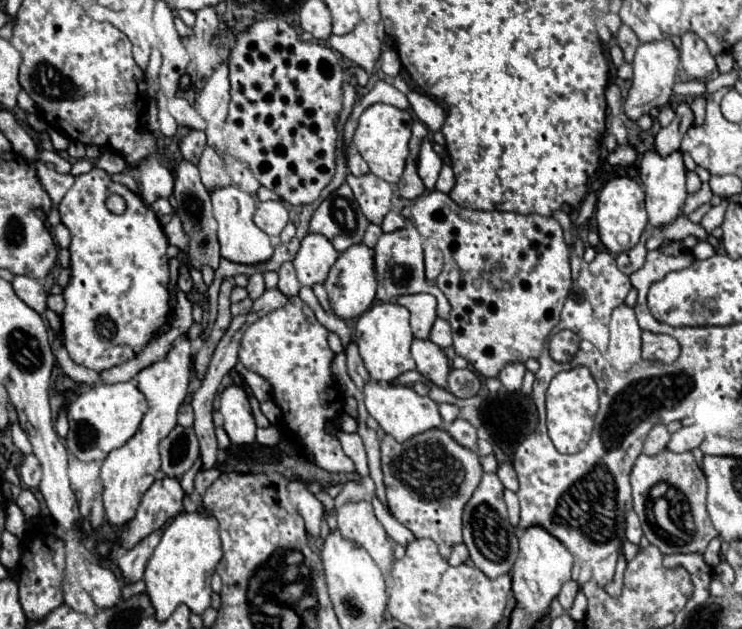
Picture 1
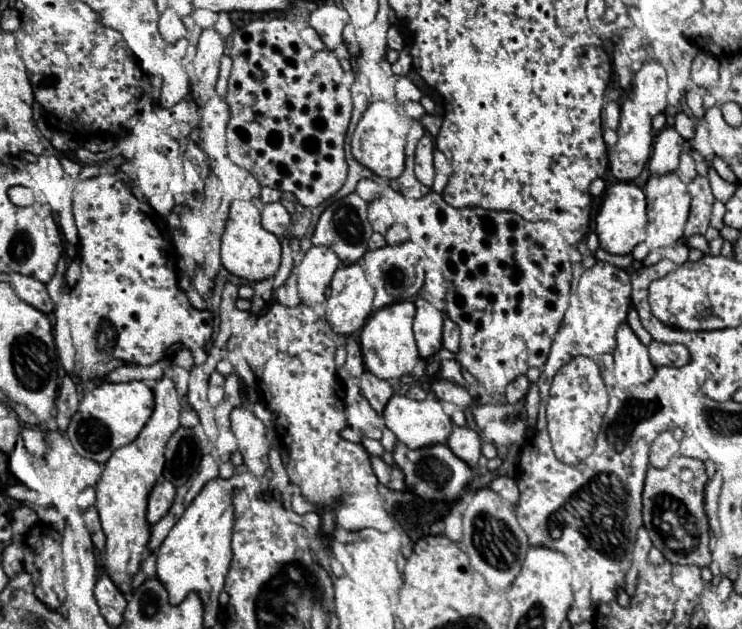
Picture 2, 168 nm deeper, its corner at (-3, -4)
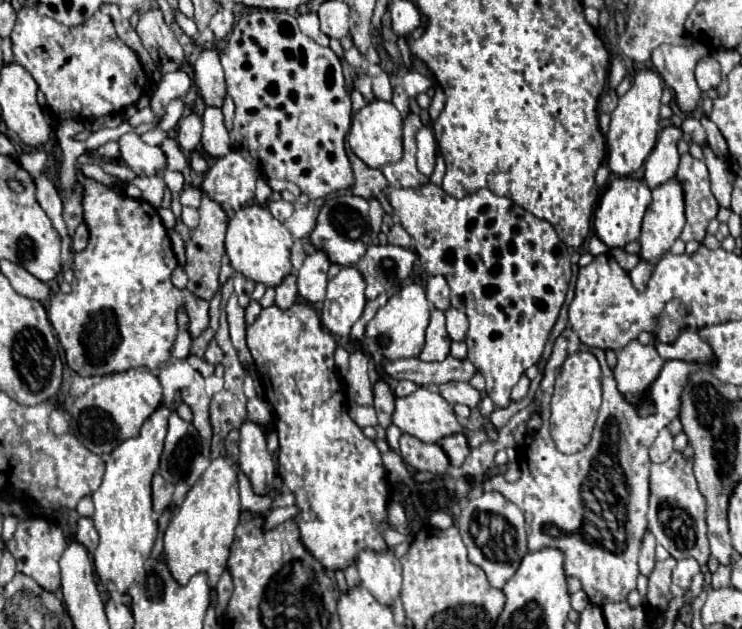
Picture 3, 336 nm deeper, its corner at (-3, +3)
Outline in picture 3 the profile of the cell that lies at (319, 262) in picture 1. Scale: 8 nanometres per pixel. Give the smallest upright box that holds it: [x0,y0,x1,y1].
[296,252,330,304]

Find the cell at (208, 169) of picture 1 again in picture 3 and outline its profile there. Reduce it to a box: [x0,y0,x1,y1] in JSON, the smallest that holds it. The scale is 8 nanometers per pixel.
[184,196,228,300]

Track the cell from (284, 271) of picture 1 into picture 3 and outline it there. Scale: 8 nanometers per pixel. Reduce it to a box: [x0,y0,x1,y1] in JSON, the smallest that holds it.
[274,274,298,310]

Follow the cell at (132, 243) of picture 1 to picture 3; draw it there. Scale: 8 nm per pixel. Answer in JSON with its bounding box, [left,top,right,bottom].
[48,178,208,376]

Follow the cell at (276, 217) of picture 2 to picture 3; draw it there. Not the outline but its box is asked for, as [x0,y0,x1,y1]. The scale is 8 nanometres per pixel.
[268,200,294,222]

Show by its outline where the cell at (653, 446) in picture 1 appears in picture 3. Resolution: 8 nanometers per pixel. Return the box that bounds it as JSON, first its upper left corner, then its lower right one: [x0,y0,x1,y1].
[650,428,674,462]

